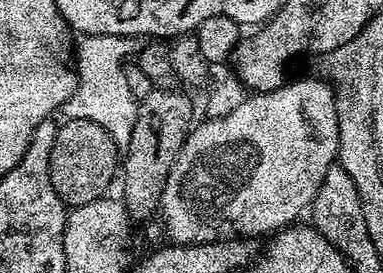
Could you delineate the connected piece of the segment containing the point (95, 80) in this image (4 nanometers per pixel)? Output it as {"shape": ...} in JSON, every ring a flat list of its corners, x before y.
{"shape":[[83,35,76,43,76,82,72,97,61,107,60,111,66,119,80,121,96,121,100,129,104,129,114,144,124,149,132,137,132,125,136,125,136,113,139,100,132,97,132,89,128,89,126,54,130,51,131,40,124,35]]}

